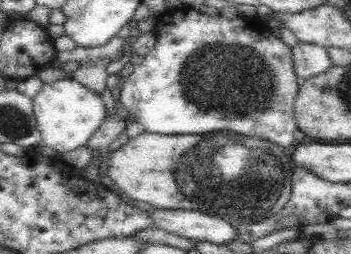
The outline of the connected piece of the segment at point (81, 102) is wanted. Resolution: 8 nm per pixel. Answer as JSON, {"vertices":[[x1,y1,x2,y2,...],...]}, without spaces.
{"vertices":[[69,78,43,84,32,98,32,107,41,134,40,145,55,150,59,155,67,155,85,146,93,132,96,132,107,118,101,94]]}

